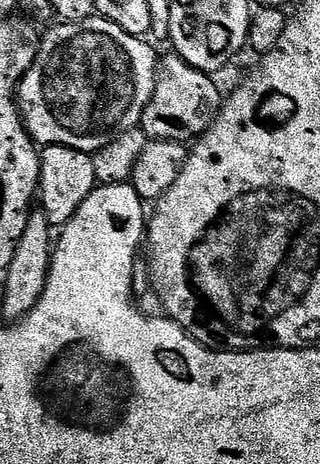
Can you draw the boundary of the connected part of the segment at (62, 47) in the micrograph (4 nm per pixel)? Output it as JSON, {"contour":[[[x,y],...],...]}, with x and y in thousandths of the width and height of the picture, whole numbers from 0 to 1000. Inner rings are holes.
{"contour":[[[309,37],[200,45],[184,54],[191,58],[153,56],[134,69],[119,123],[59,183],[63,252],[116,310],[284,330],[319,321],[319,313],[344,313],[356,295],[406,276],[441,272],[447,237],[481,200],[494,119],[475,112],[472,91],[434,75],[394,71],[369,63],[369,54]]]}

